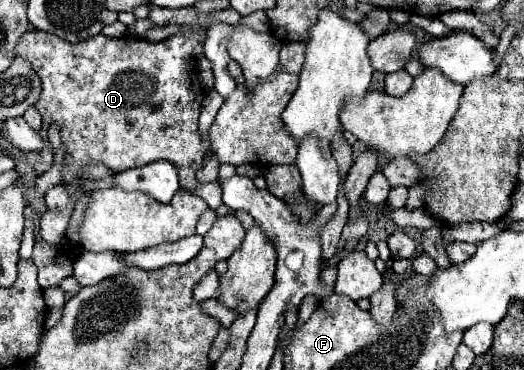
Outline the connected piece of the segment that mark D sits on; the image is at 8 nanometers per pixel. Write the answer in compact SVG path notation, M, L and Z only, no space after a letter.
M181 26L181 34L169 36L161 42L135 40L135 38L109 38L105 34L91 36L89 40L69 44L49 32L31 30L21 36L17 44L17 56L31 62L33 70L41 78L43 90L35 108L49 124L57 124L61 130L61 142L65 148L63 182L79 184L79 178L71 178L69 172L75 166L85 166L89 160L105 164L113 172L123 172L133 166L143 166L155 160L169 160L178 171L195 176L203 164L203 144L197 132L199 108L205 98L205 90L197 80L198 67L193 48L200 43L200 28Z

